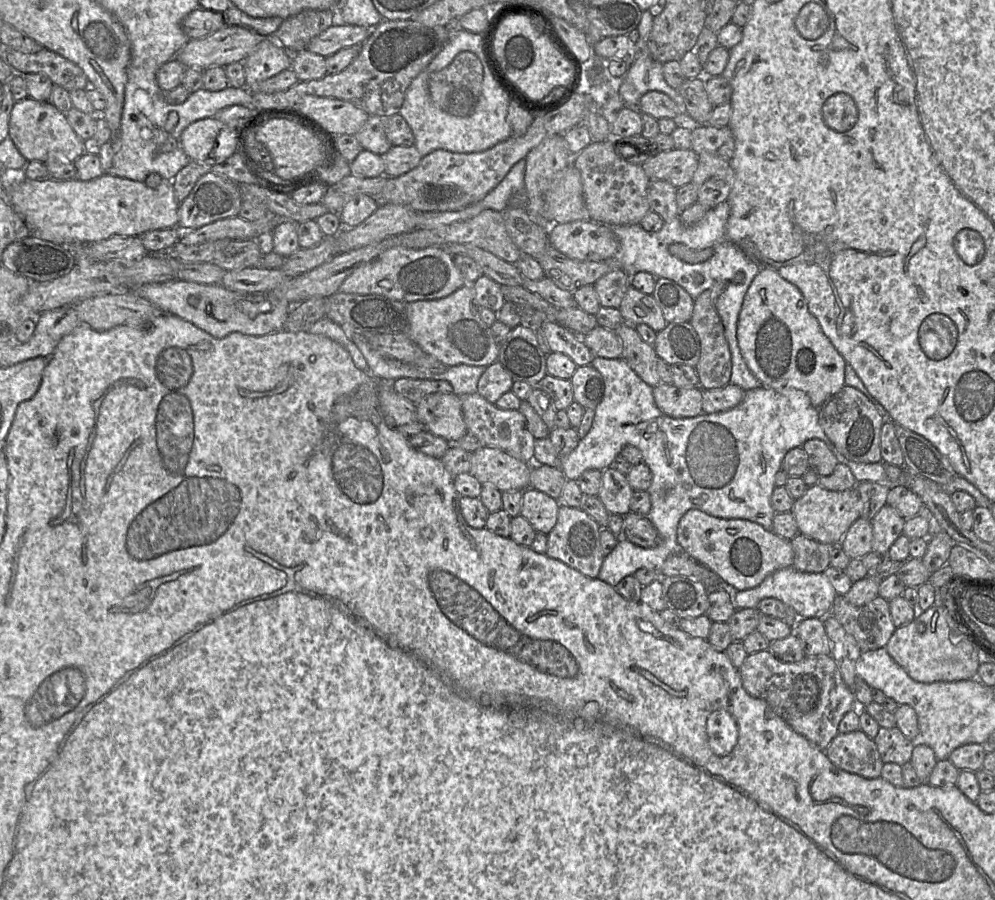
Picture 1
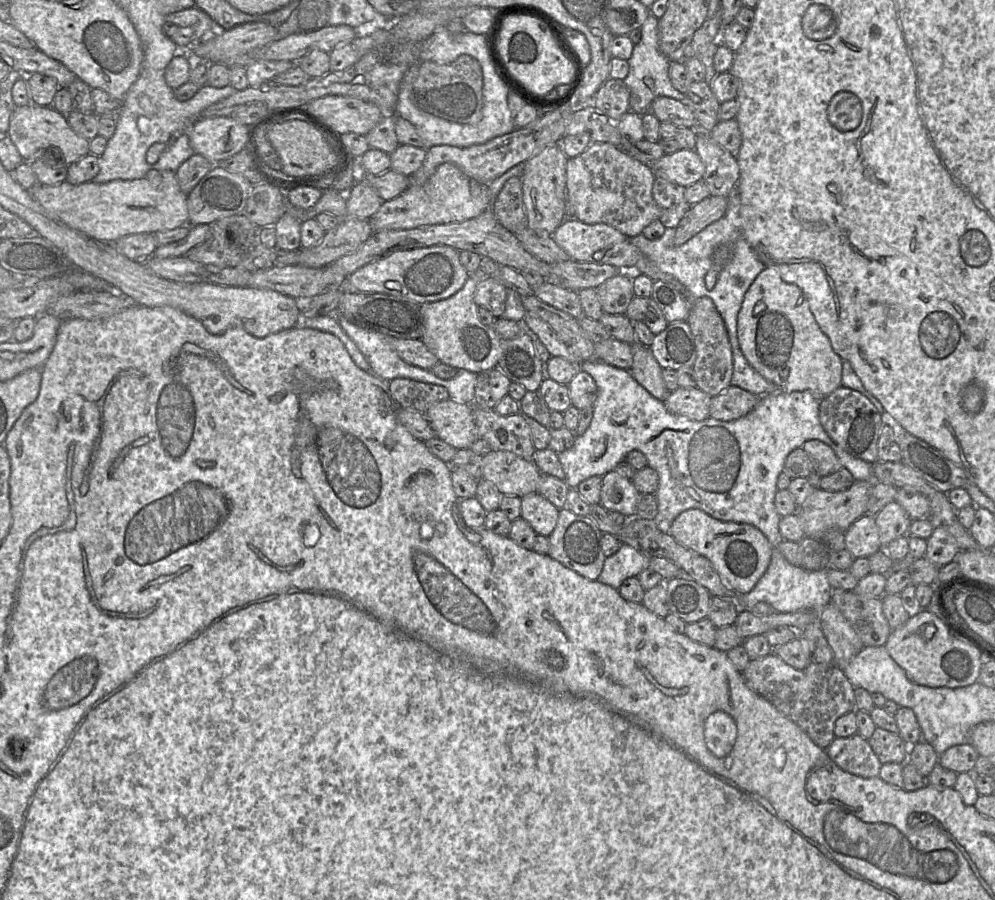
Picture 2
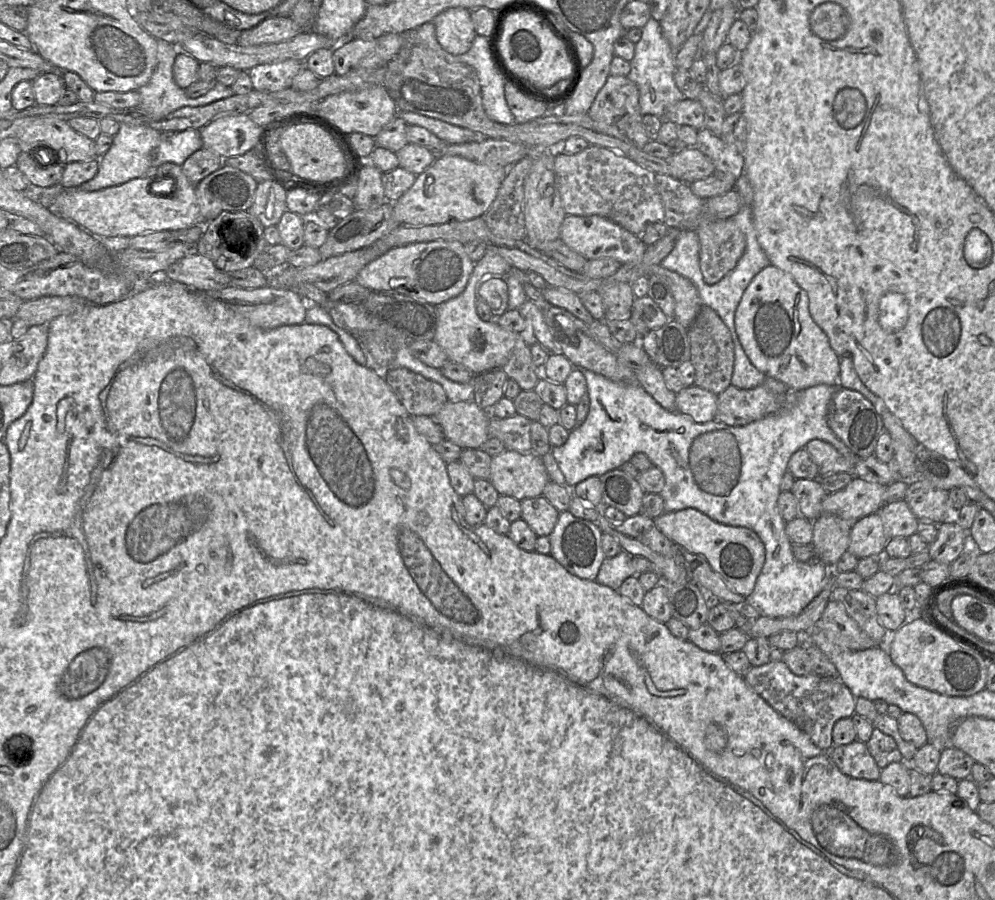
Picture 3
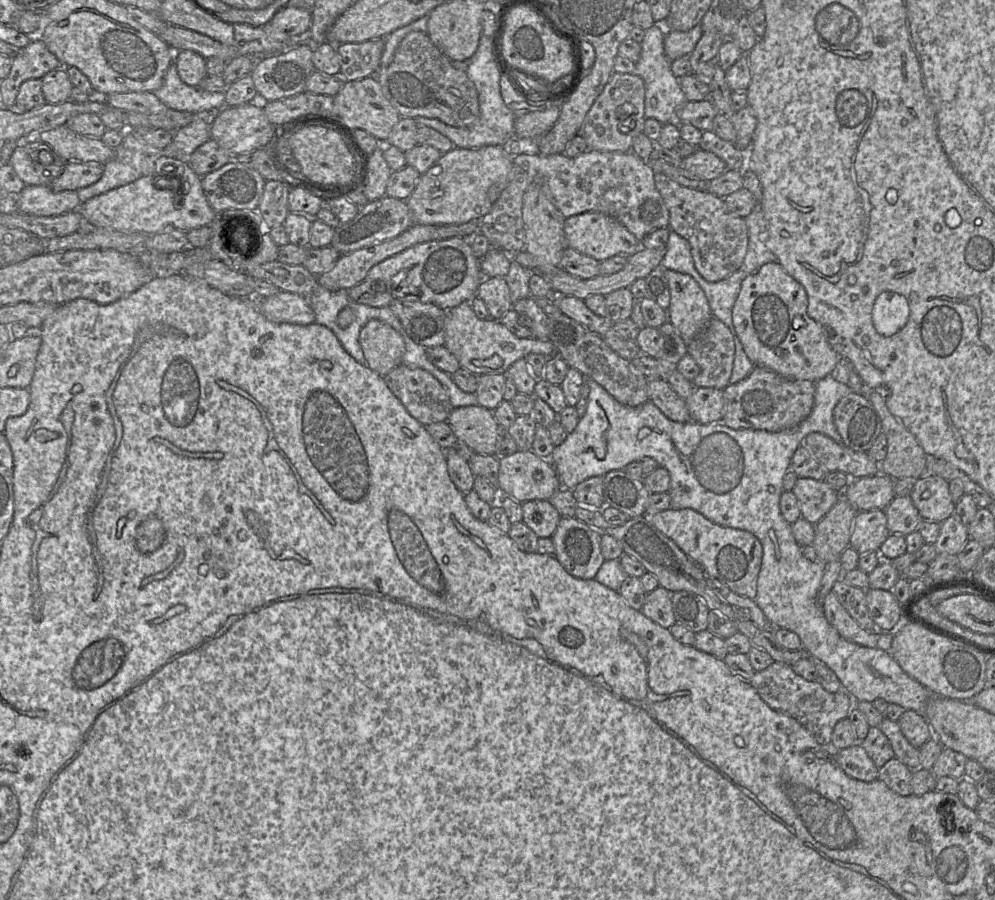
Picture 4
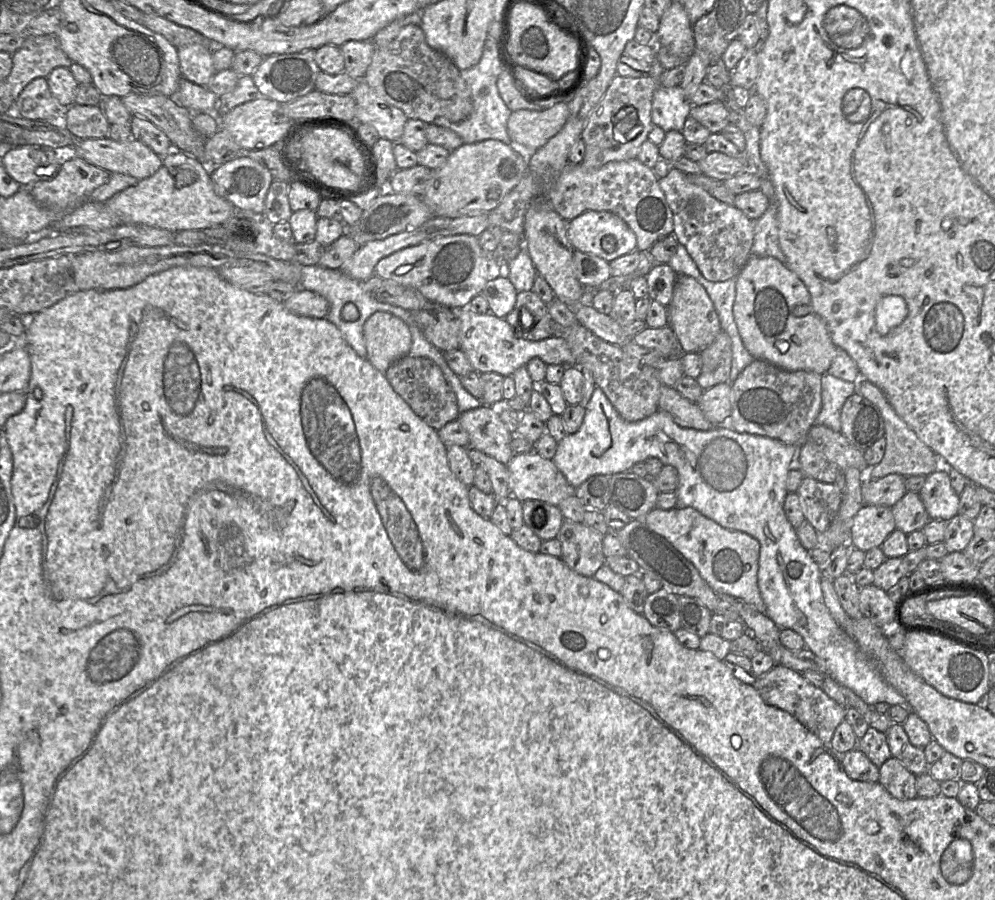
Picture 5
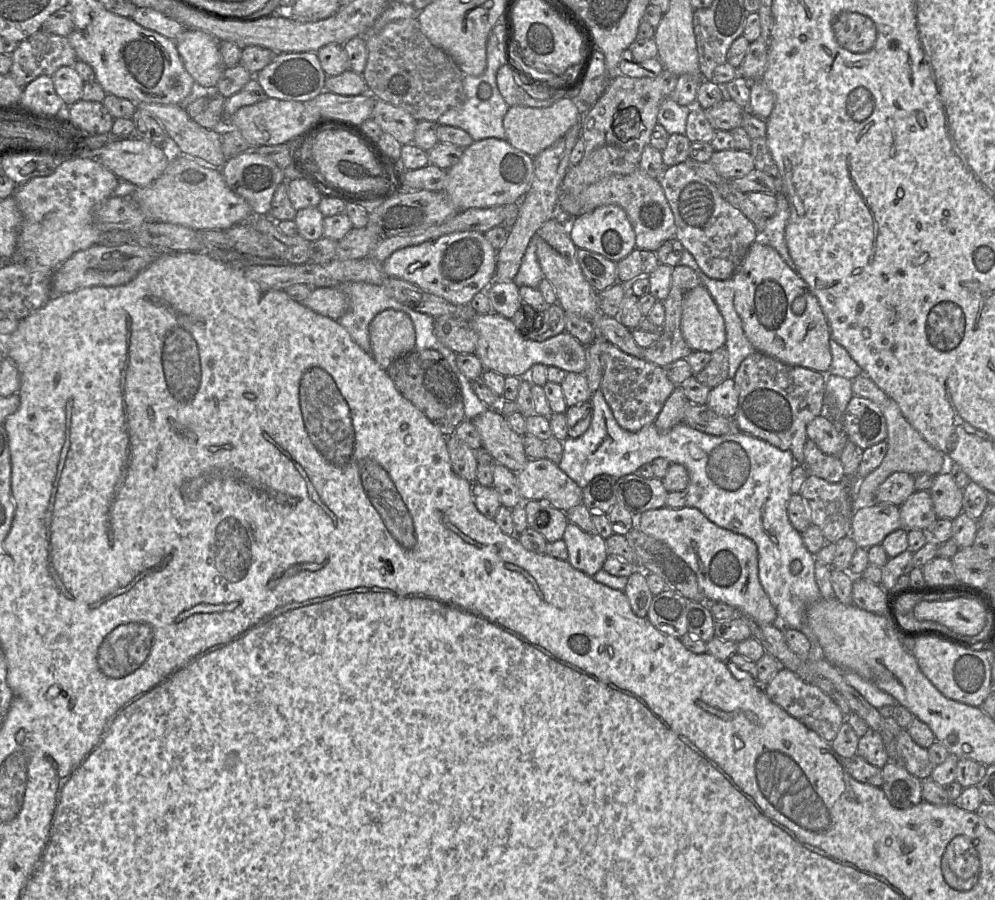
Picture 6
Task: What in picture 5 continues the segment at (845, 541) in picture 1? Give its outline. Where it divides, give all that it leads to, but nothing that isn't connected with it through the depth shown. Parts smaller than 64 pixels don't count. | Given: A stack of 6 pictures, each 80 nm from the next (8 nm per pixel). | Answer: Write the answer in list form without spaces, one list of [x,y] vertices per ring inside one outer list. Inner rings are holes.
[[[864,504],[853,518],[848,544],[866,552],[880,547],[895,529],[891,507]]]

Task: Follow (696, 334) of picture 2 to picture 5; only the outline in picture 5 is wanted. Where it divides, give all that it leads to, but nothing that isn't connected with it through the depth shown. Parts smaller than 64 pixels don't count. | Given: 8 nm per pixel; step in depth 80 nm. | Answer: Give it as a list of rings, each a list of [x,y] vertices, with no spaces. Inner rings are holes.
[[[722,330],[713,343],[699,354],[702,360],[702,370],[696,381],[704,390],[729,382],[732,367],[732,343],[725,331]]]

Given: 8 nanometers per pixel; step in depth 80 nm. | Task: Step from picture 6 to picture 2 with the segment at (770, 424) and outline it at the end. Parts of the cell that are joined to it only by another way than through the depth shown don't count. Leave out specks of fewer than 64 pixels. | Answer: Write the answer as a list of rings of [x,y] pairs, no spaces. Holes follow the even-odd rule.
[[[730,385],[724,392],[711,398],[710,417],[733,421],[750,413],[760,397],[738,386]]]

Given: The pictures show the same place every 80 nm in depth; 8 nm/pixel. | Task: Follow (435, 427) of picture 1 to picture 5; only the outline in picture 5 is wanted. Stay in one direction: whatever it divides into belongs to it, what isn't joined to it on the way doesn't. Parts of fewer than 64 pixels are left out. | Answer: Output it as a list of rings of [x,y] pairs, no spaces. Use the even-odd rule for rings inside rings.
[[[482,405],[460,413],[457,420],[469,435],[469,445],[505,465],[509,463],[514,435],[501,420],[497,407]]]

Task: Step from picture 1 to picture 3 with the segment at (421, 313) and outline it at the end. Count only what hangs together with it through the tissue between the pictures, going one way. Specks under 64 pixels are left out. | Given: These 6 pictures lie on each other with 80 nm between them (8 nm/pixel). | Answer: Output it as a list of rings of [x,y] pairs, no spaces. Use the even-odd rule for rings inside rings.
[[[487,249],[485,255],[473,269],[469,281],[462,293],[436,307],[437,327],[433,341],[447,354],[449,361],[467,367],[474,376],[501,369],[508,361],[511,352],[519,340],[530,339],[528,335],[519,335],[500,326],[496,320],[483,321],[477,314],[477,287],[488,276],[505,277],[512,266],[493,249]]]

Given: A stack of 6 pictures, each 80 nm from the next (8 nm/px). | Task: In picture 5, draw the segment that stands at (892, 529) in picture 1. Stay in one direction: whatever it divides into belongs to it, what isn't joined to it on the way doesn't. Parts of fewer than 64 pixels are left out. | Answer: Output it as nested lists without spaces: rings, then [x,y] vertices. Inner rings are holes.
[[[906,492],[891,509],[896,529],[904,532],[906,535],[915,530],[922,530],[930,520],[917,492]]]

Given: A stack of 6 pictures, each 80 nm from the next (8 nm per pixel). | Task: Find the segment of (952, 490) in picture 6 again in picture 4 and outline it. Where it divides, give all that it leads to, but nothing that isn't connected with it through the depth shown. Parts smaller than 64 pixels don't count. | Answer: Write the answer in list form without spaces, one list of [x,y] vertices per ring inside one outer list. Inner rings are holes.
[[[931,473],[916,480],[910,497],[923,521],[942,523],[955,512],[949,482]]]

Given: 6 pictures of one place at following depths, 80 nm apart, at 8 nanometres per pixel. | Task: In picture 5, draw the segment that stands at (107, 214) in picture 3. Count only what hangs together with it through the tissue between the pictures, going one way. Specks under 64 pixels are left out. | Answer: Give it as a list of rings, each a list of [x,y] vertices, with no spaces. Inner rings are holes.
[[[182,151],[163,156],[162,166],[155,174],[116,193],[105,203],[120,224],[143,224],[173,233],[221,226],[235,210],[232,203],[215,192],[206,164]]]

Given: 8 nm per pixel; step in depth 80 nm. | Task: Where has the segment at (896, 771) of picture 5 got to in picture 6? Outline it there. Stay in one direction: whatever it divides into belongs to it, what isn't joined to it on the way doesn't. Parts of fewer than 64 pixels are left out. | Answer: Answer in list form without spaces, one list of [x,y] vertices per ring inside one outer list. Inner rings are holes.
[[[889,761],[881,771],[881,789],[893,807],[908,809],[923,801],[921,780],[910,774],[901,763]]]

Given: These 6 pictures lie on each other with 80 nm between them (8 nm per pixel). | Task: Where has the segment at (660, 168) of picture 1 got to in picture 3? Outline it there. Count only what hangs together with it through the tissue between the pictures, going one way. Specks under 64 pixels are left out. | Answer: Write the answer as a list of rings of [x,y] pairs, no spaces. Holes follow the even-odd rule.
[[[687,147],[666,161],[671,168],[671,176],[688,184],[705,179],[716,171],[711,159],[697,147]]]

